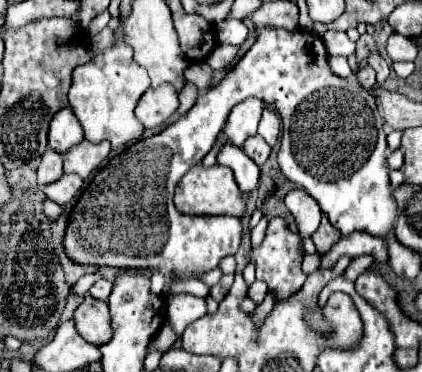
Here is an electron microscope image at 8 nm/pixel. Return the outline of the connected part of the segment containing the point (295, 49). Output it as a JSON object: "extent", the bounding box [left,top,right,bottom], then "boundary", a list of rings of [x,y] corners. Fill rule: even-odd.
{"extent":[65,27,397,279],"boundary":[[[265,27],[261,29],[257,41],[253,43],[253,47],[237,61],[237,65],[233,69],[227,71],[227,75],[223,77],[223,81],[219,81],[217,85],[213,85],[207,93],[201,93],[197,97],[197,103],[183,115],[179,117],[173,125],[169,125],[165,131],[161,131],[159,135],[153,135],[149,139],[141,139],[137,141],[135,145],[127,147],[123,153],[119,153],[117,157],[113,157],[109,161],[109,165],[99,171],[95,175],[95,179],[89,183],[89,187],[85,189],[85,193],[81,195],[81,199],[77,201],[73,213],[71,213],[71,221],[69,221],[69,227],[67,227],[67,233],[65,233],[65,251],[67,255],[77,261],[77,263],[87,263],[87,265],[111,265],[111,267],[123,267],[123,269],[159,269],[161,273],[165,273],[167,279],[187,279],[189,275],[195,275],[195,273],[203,273],[203,271],[211,271],[219,265],[219,261],[227,255],[235,255],[237,249],[239,249],[243,228],[242,223],[239,223],[239,219],[235,217],[227,217],[227,215],[219,216],[199,216],[199,215],[185,215],[179,213],[173,205],[173,191],[179,183],[179,179],[193,167],[197,165],[215,145],[215,139],[217,135],[221,133],[221,129],[225,127],[225,121],[231,113],[231,109],[249,99],[249,97],[259,97],[261,101],[265,103],[271,103],[277,113],[281,115],[281,123],[283,123],[283,131],[281,131],[281,149],[279,149],[279,165],[281,165],[281,171],[285,177],[289,177],[295,185],[299,185],[301,189],[305,189],[309,195],[315,195],[319,207],[323,209],[323,213],[327,213],[329,221],[333,227],[339,229],[341,235],[351,235],[353,231],[367,231],[375,237],[385,237],[391,229],[393,229],[393,223],[397,219],[397,205],[393,201],[393,193],[391,193],[391,183],[389,183],[389,165],[387,165],[387,141],[385,141],[385,131],[383,131],[383,117],[379,113],[379,109],[375,109],[375,97],[363,89],[355,79],[343,79],[335,73],[331,73],[329,69],[329,63],[327,63],[327,49],[323,45],[323,39],[311,31],[301,31],[301,29],[295,29],[295,31],[287,31],[287,29],[277,29],[277,27]]]}

